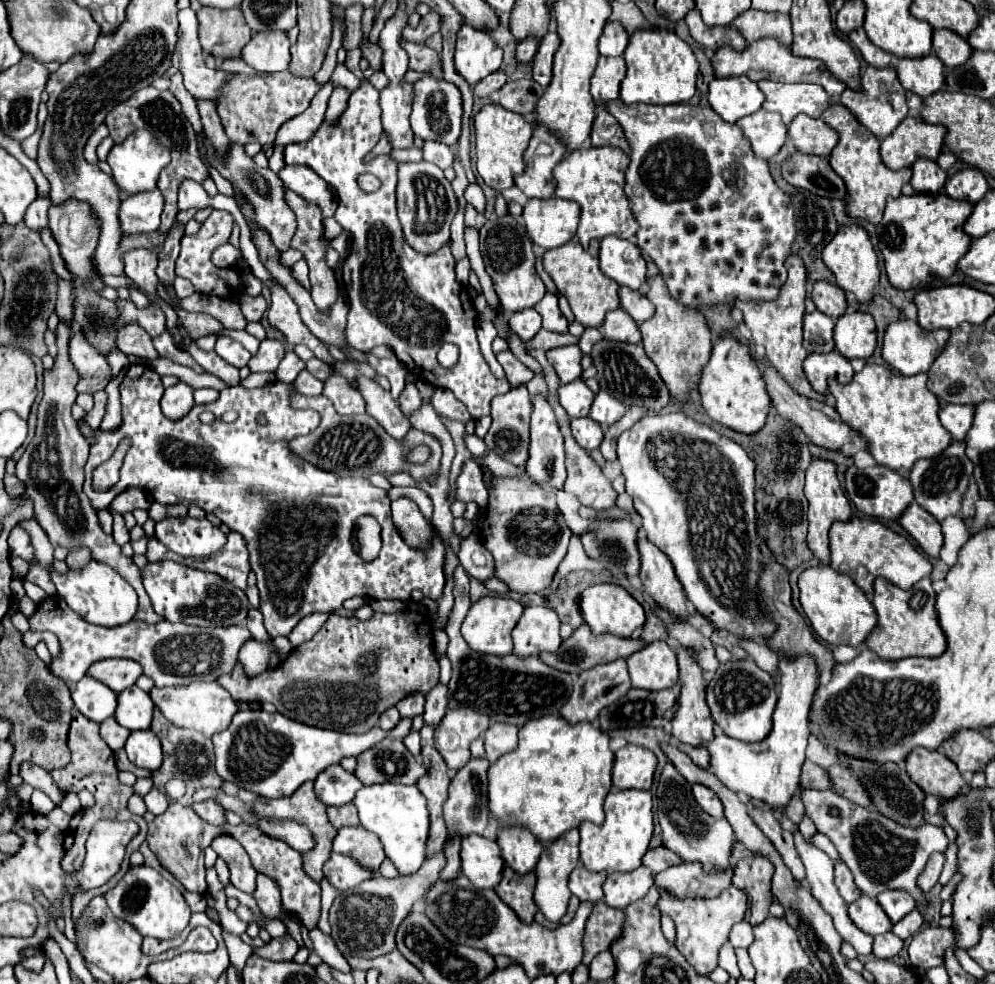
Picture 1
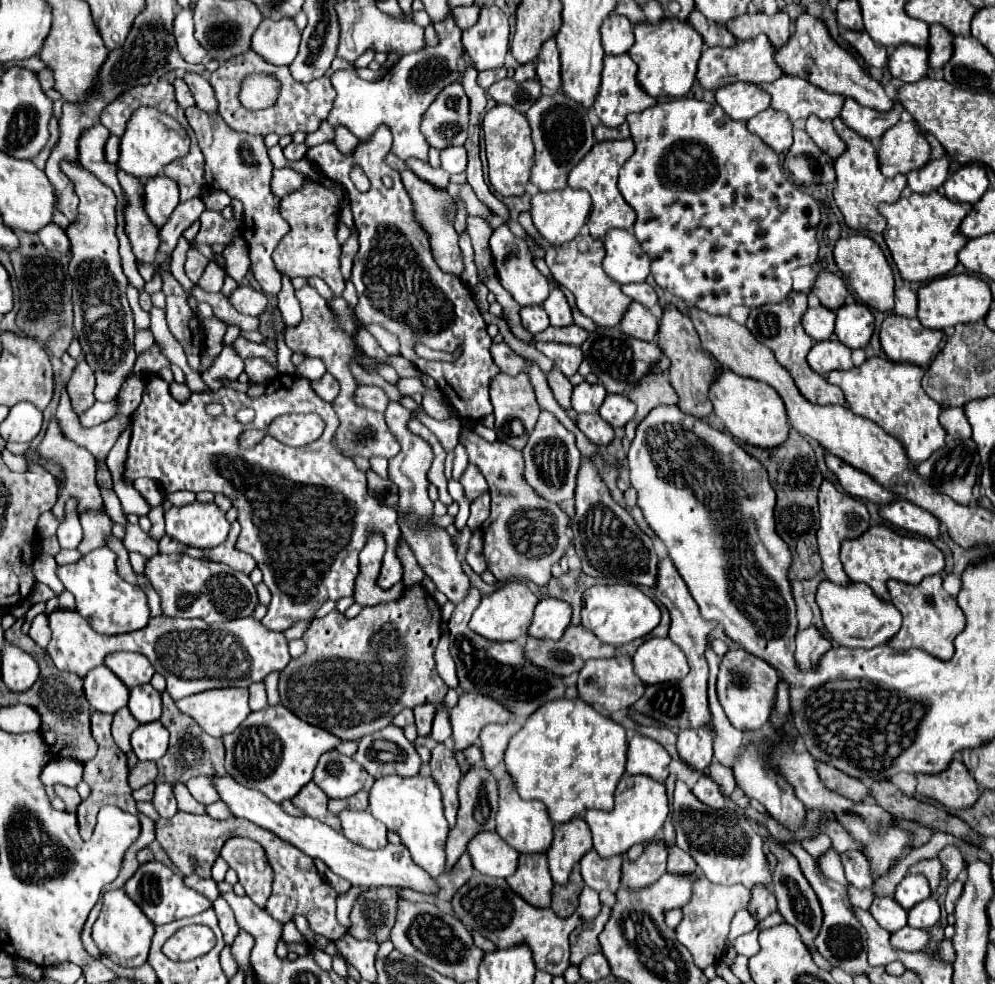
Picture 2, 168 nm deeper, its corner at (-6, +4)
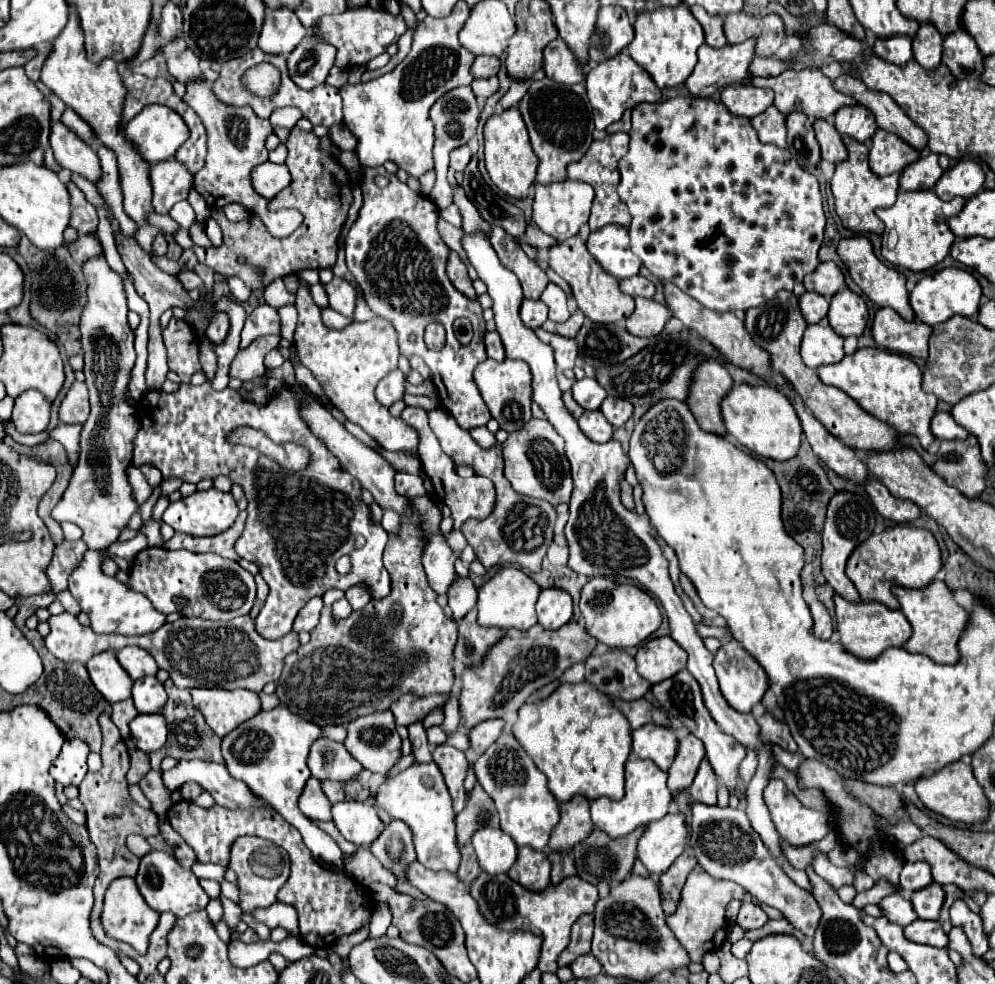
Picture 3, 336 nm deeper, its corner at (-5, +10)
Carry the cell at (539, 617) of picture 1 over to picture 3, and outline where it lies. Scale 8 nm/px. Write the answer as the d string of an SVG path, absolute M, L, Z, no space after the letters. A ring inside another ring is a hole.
M548 588L540 592L536 602L538 624L546 630L558 630L572 618L572 598L566 592Z

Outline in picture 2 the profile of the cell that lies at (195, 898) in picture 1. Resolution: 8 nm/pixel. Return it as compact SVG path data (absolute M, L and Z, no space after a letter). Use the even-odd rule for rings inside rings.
M191 874L191 876L185 876L183 880L185 880L185 884L187 884L189 888L197 890L199 894L207 896L209 900L215 900L215 898L219 898L219 890L217 890L217 884L215 884L213 880L209 880L209 878L205 880L205 878L197 876L197 874Z

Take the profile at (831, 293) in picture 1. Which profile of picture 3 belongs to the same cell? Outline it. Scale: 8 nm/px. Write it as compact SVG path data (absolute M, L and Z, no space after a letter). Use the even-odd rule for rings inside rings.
M820 262L818 268L804 278L804 286L808 292L816 292L830 300L844 286L844 276L834 262Z

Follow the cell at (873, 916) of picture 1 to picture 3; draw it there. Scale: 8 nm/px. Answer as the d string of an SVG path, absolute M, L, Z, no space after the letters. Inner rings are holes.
M900 892L892 894L892 896L886 896L882 898L882 902L878 904L882 914L890 920L890 922L896 922L900 926L908 926L910 922L914 922L918 916L914 914L912 906L910 906L910 900L906 900Z

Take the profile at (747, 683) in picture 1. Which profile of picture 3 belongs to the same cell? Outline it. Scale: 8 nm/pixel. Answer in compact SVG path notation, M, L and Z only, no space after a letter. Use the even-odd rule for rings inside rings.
M730 640L724 646L720 646L720 650L714 656L714 670L716 670L716 678L720 684L722 696L734 710L738 710L742 714L750 712L768 690L768 676L766 676L764 668L736 640Z

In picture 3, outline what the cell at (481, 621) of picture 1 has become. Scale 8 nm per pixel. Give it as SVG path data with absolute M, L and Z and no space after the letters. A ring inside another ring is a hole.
M506 566L498 570L486 584L478 588L478 624L480 626L496 626L502 630L518 628L518 630L528 630L530 626L536 624L536 610L534 604L538 600L538 584L526 576L522 570L514 566Z

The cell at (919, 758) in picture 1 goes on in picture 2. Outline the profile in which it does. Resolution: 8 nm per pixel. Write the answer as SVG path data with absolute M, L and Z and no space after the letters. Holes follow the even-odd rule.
M953 760L949 768L935 776L917 776L917 794L933 798L947 808L973 808L979 800L979 786L963 762Z

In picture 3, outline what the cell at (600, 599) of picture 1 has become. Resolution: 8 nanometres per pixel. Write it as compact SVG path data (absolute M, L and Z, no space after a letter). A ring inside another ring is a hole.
M598 576L592 578L582 588L580 612L582 612L582 622L588 634L610 648L638 646L652 632L656 632L662 622L658 604L642 588L634 584L616 584L612 580L600 580Z

